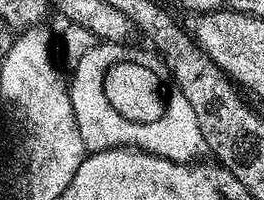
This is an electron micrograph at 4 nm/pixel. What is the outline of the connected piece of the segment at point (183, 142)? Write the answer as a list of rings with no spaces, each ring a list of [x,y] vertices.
[[[98,41],[72,68],[74,76],[69,76],[68,79],[70,100],[76,113],[76,125],[80,129],[80,137],[84,137],[87,152],[128,147],[164,157],[173,163],[192,163],[201,160],[207,154],[204,133],[200,133],[200,121],[196,121],[196,113],[192,105],[188,105],[188,97],[184,97],[184,93],[176,89],[171,90],[164,111],[155,120],[146,122],[138,122],[122,115],[110,103],[106,96],[106,72],[115,63],[121,63],[127,58],[126,49],[120,43]]]

